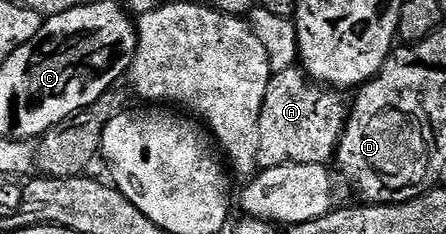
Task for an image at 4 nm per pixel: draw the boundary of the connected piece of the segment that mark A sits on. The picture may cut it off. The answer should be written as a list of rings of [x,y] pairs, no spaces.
[[[298,67],[273,74],[260,111],[258,169],[296,163],[329,166],[335,160],[348,116],[348,101],[342,97],[339,90],[323,87]]]

